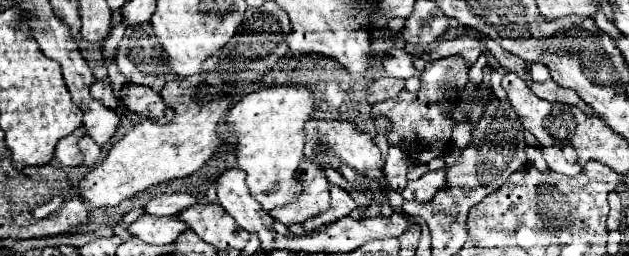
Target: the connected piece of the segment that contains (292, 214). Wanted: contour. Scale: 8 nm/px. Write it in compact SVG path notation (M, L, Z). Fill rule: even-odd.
M303 157L297 175L303 181L303 191L297 195L293 203L285 207L275 207L271 211L271 217L279 219L283 225L301 223L313 215L323 213L331 205L329 181L321 167L317 167L317 175L311 175L311 159Z

